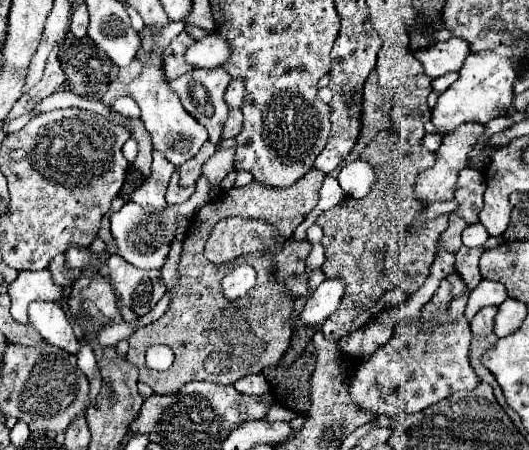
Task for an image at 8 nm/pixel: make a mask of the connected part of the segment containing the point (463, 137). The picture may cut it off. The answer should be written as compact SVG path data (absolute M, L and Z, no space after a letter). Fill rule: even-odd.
M466 123L466 125L460 125L458 129L454 129L454 133L448 133L442 139L442 145L438 149L438 159L436 159L434 167L420 173L420 177L416 181L416 197L424 203L454 199L458 173L468 165L468 153L480 141L482 135L484 135L484 125L482 123Z

